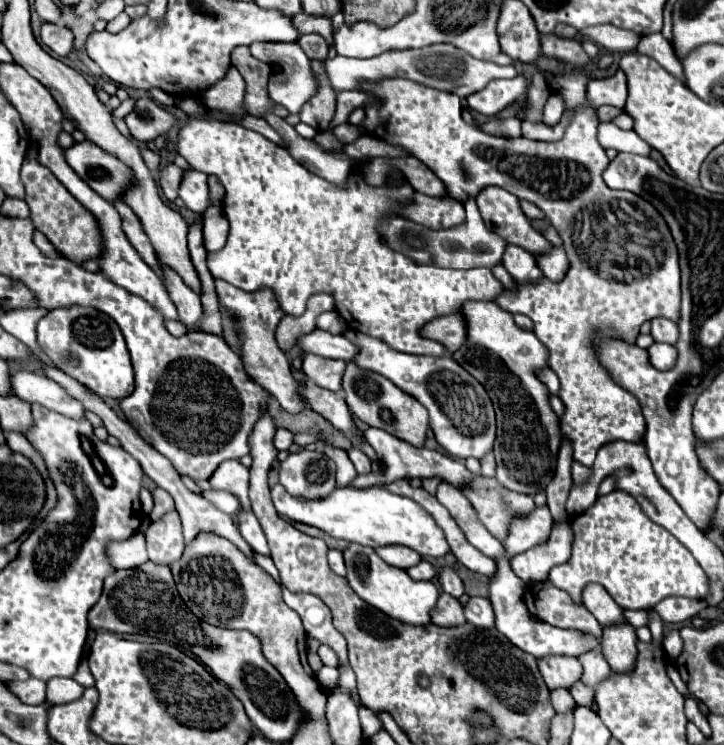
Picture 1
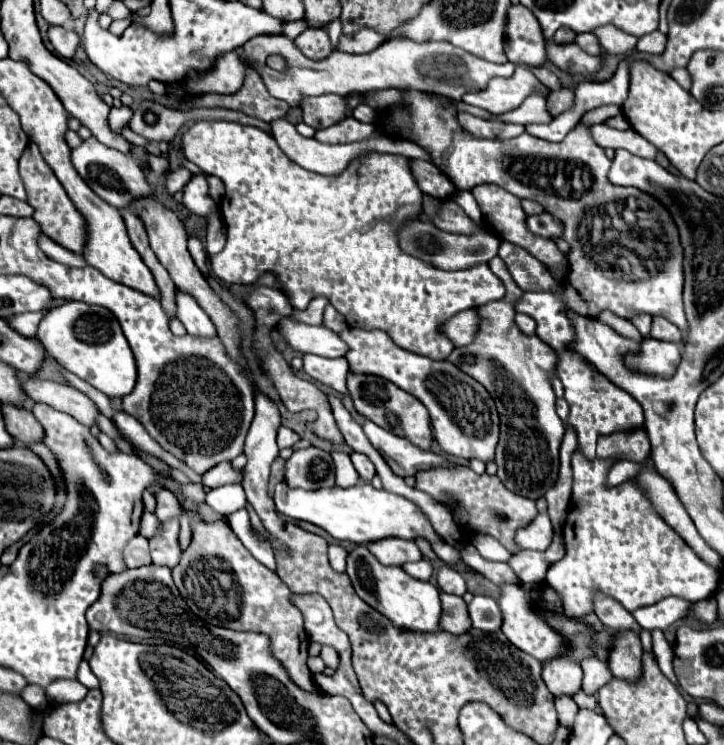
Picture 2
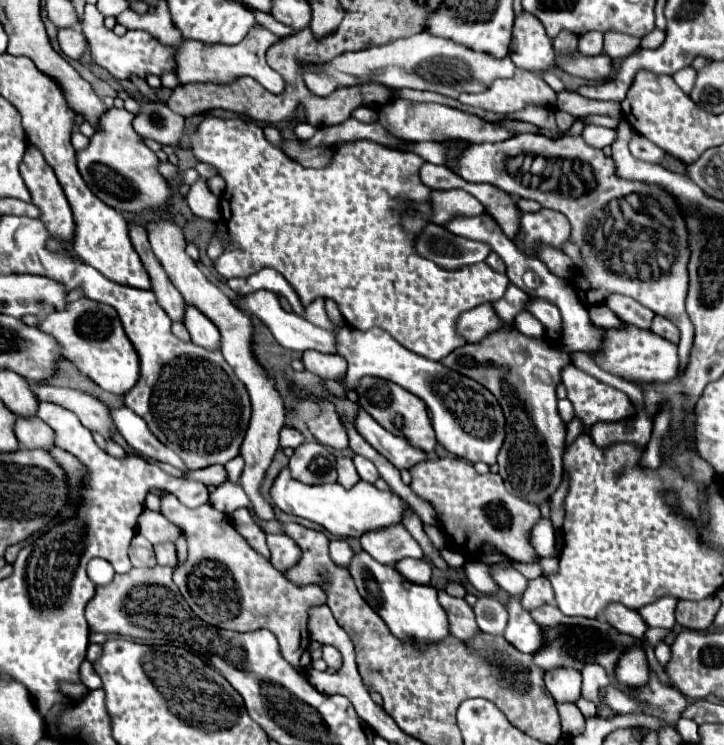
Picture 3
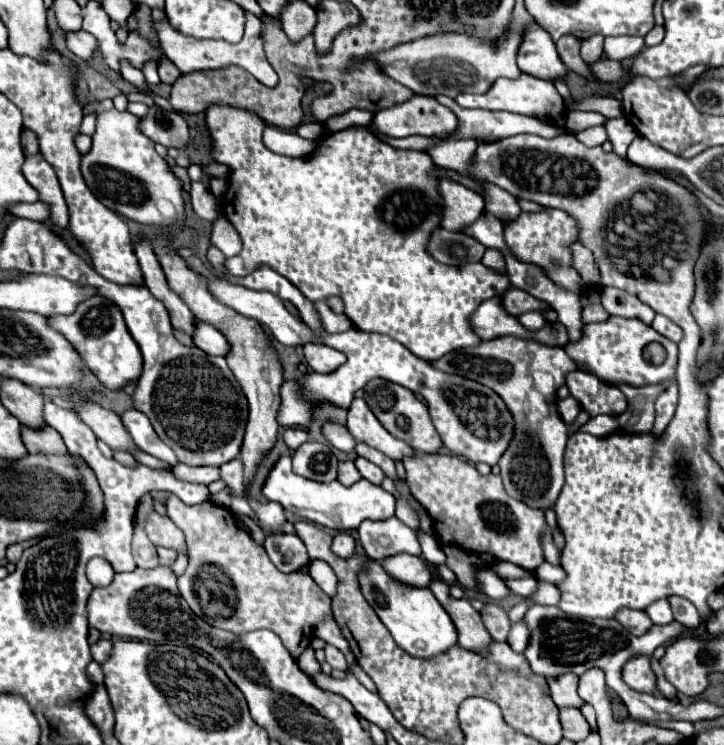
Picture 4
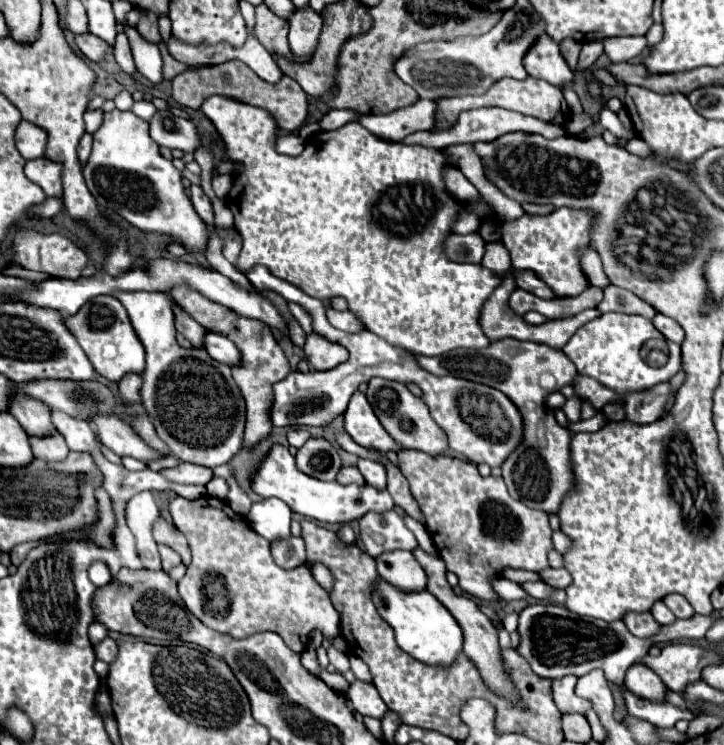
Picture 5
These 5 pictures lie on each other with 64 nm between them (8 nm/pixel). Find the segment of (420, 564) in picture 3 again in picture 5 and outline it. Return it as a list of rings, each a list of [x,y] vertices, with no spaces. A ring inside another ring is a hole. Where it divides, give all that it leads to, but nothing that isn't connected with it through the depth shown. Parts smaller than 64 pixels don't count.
[[[392,550],[376,558],[378,574],[384,582],[392,584],[402,592],[422,592],[426,590],[426,574],[416,562],[412,552]]]

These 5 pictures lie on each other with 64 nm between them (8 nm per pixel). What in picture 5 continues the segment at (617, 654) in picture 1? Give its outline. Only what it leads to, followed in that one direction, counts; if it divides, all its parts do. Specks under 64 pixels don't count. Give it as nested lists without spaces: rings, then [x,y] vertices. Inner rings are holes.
[[[644,664],[630,666],[630,670],[626,672],[624,684],[632,694],[638,694],[638,698],[650,698],[650,702],[666,700],[666,692],[668,692],[666,684],[658,678],[658,674],[654,674]]]

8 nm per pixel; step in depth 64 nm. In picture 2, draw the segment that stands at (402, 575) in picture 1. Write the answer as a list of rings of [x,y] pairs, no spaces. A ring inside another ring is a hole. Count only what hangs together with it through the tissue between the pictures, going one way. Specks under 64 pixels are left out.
[[[358,546],[348,556],[348,576],[352,580],[352,586],[356,594],[370,604],[374,610],[378,610],[382,616],[386,616],[396,628],[410,630],[410,632],[440,632],[440,590],[430,582],[420,582],[416,578],[410,578],[400,566],[384,566],[380,564],[366,546]]]

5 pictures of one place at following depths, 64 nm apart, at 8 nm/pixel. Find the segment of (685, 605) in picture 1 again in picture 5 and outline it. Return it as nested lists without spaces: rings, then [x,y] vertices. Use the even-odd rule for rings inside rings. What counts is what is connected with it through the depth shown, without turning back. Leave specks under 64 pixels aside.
[[[656,602],[656,604],[652,606],[652,610],[650,610],[650,612],[652,612],[652,616],[654,616],[660,624],[664,624],[664,626],[676,620],[676,616],[674,616],[666,606],[664,606],[664,602]]]

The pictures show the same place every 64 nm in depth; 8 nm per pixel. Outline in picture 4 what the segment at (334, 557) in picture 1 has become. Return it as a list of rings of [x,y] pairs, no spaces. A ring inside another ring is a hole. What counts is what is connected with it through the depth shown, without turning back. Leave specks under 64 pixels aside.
[[[338,532],[334,536],[334,542],[332,542],[332,550],[334,554],[338,554],[340,558],[348,558],[354,554],[354,538],[350,532]]]

